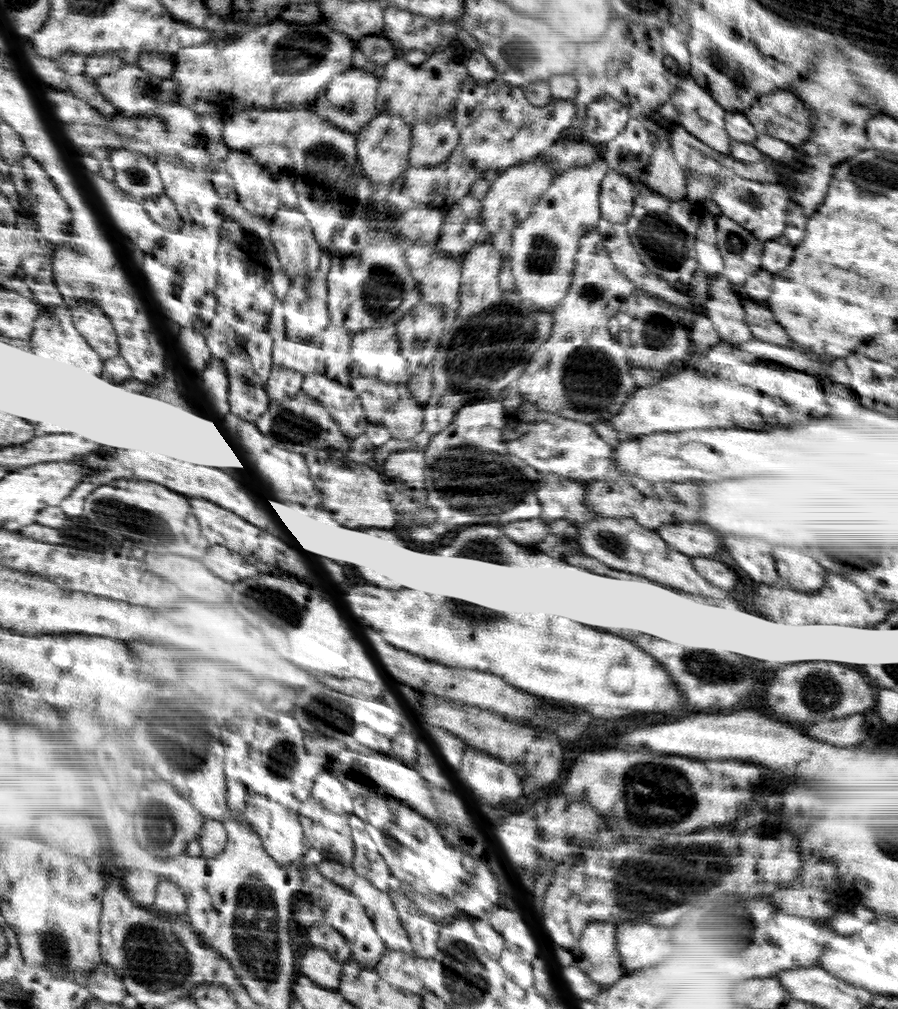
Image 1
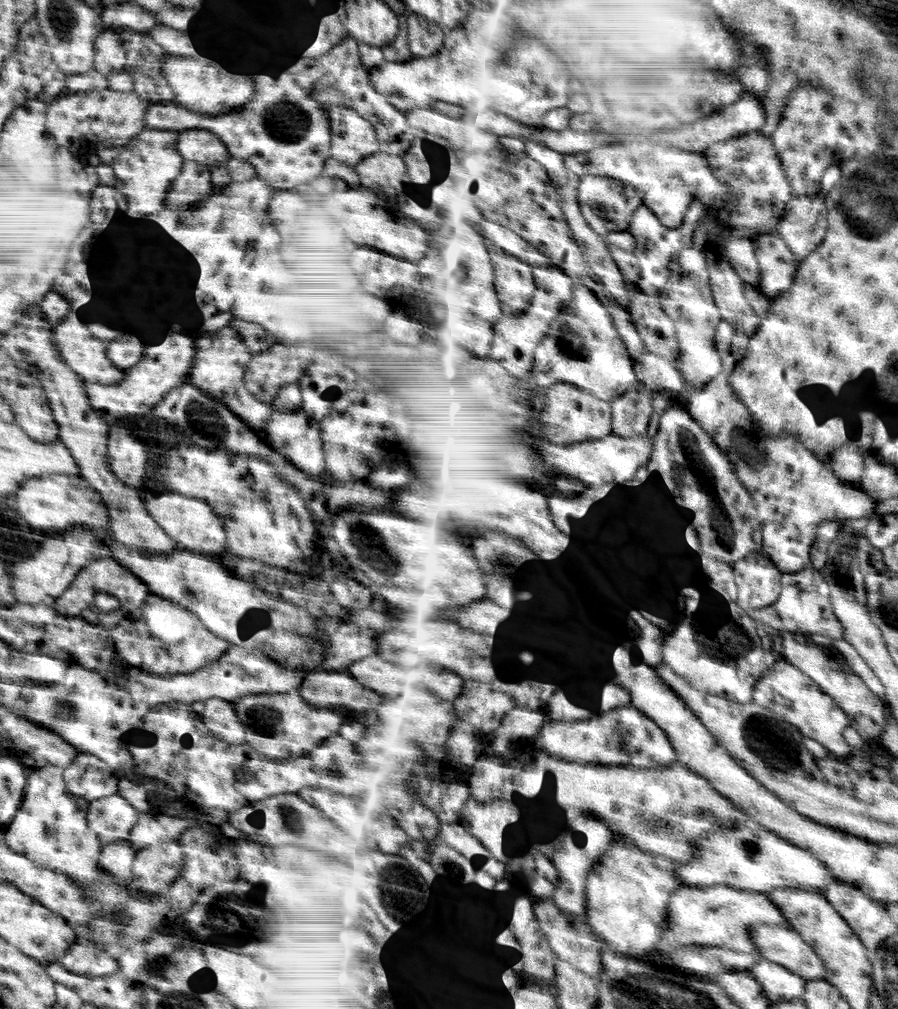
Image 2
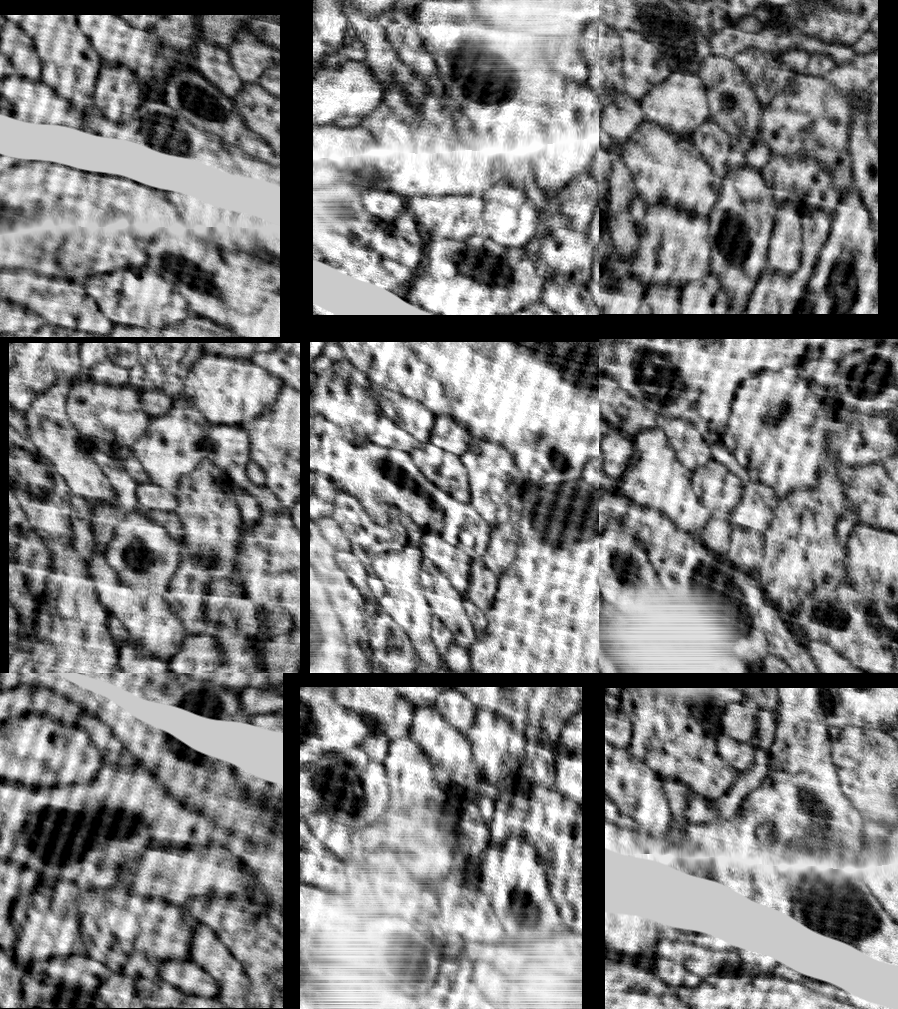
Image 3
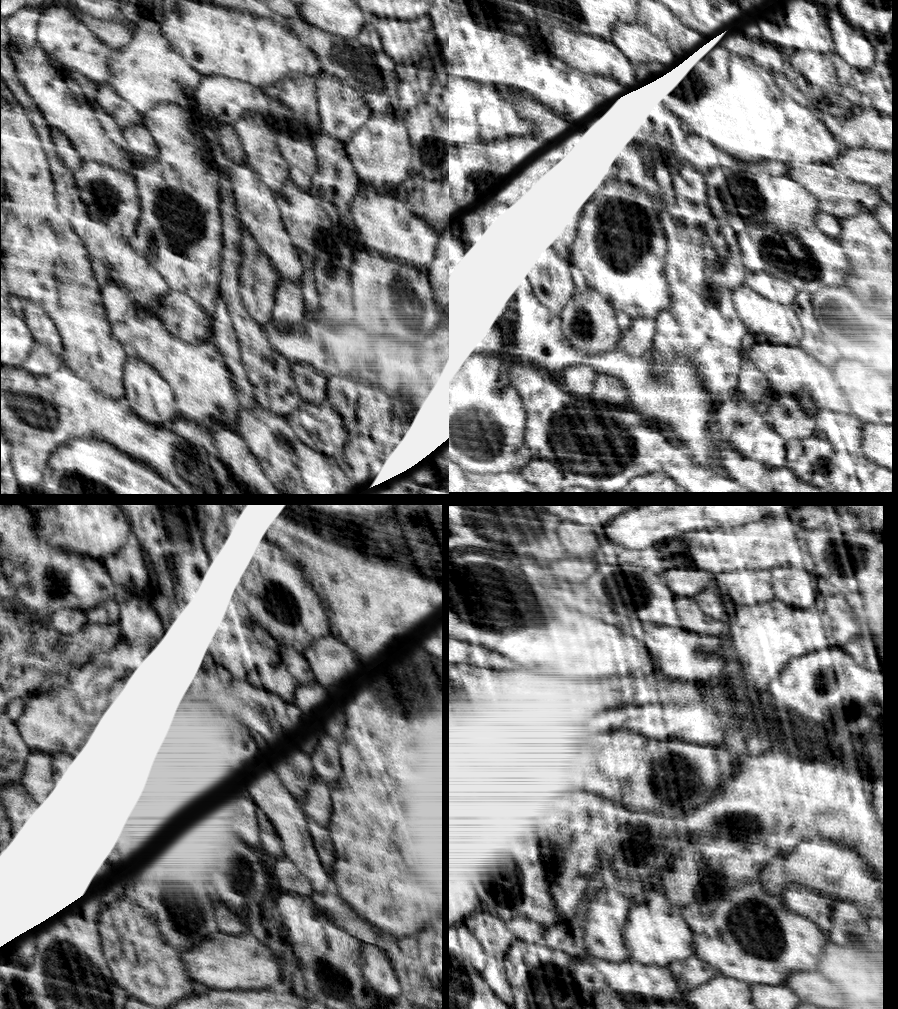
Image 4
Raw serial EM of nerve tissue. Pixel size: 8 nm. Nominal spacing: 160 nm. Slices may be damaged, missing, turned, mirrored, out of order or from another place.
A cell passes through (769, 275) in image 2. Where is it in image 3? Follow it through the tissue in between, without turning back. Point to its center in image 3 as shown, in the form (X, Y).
(485, 581)

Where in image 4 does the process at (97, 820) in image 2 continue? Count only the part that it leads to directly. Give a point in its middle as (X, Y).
(590, 323)

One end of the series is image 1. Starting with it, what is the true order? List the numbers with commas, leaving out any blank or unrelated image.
1, 4, 3, 2

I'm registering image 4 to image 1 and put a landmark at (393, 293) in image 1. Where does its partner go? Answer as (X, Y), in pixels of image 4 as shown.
(421, 305)

